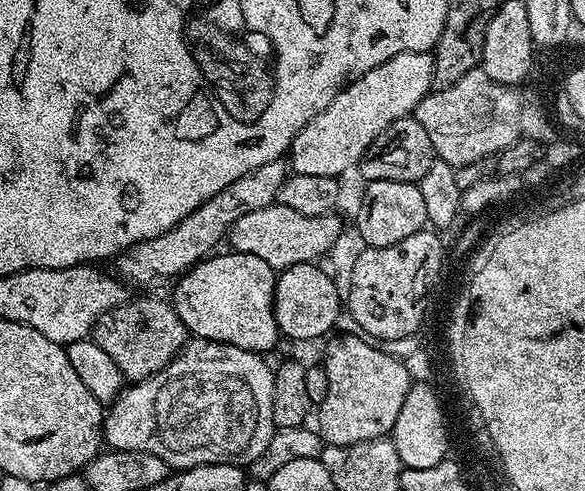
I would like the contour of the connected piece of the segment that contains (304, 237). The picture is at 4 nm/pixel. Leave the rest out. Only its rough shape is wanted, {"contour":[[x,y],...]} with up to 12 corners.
{"contour":[[274,202],[228,228],[231,250],[277,269],[319,260],[340,235],[336,213]]}

